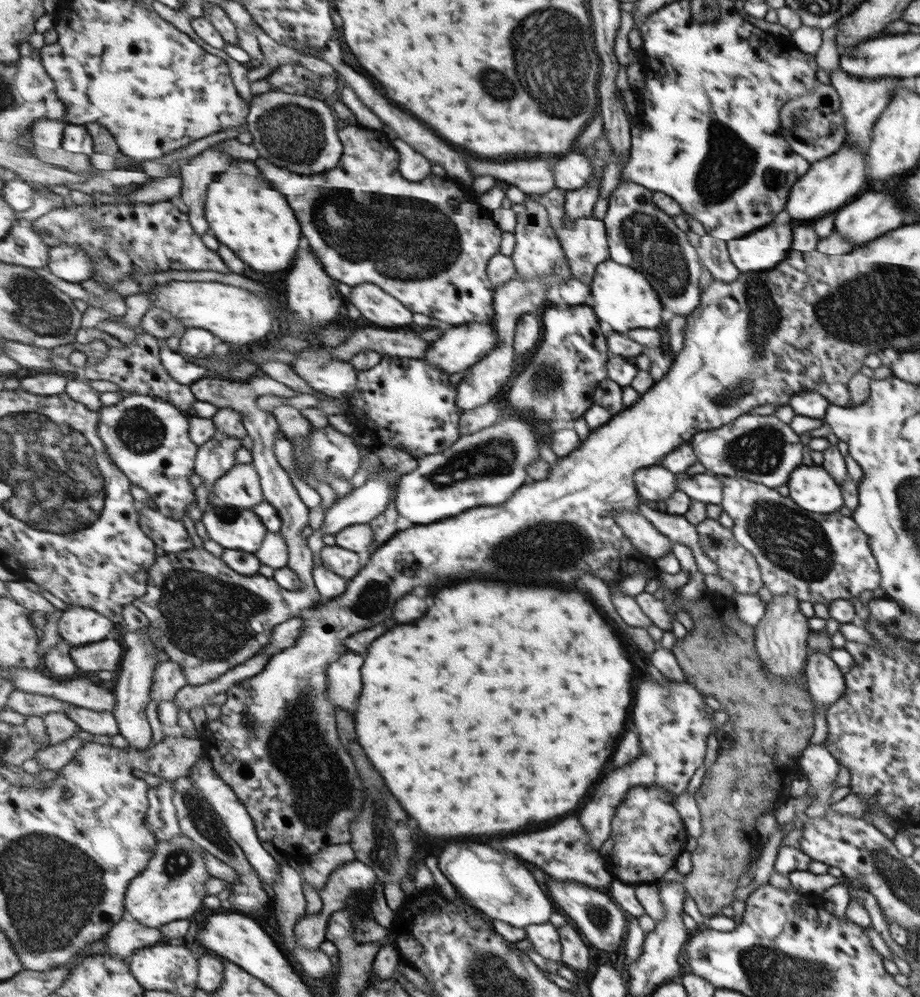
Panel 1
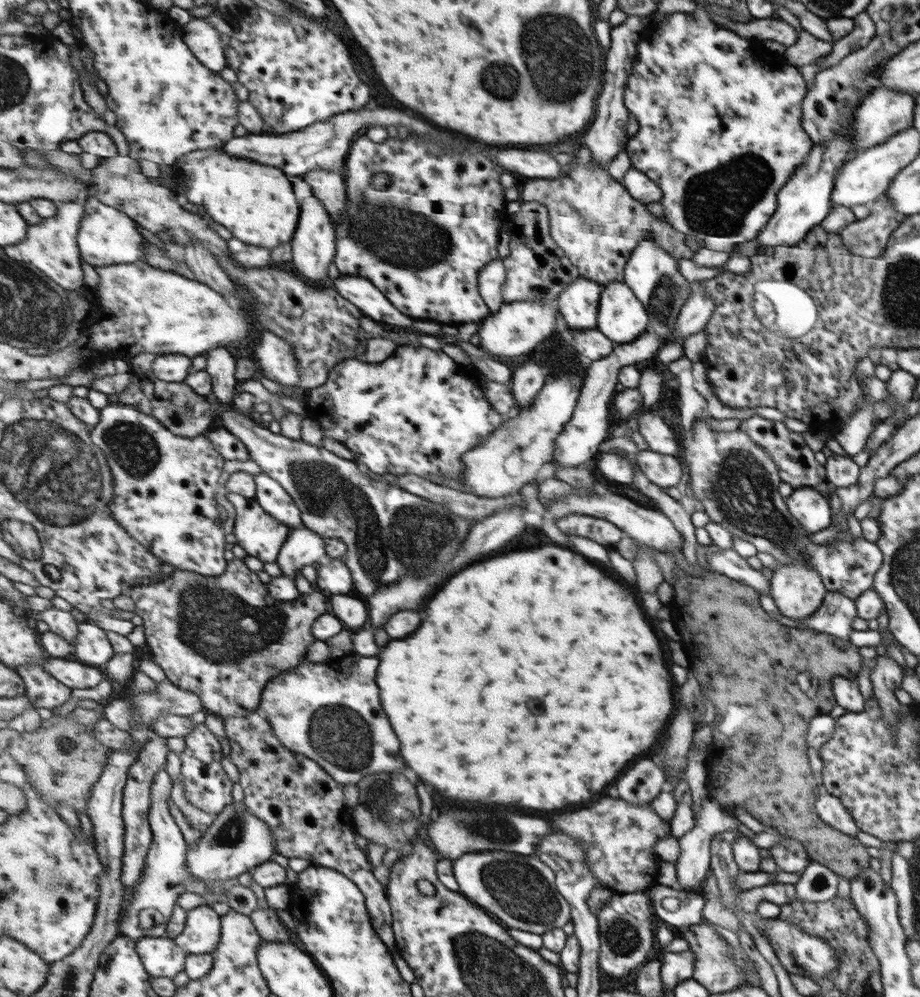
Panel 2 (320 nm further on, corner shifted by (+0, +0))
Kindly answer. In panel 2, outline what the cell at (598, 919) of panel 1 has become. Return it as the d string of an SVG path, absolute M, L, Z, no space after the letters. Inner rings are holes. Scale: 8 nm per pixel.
M615 892L598 914L602 942L599 964L603 972L615 978L627 976L633 968L646 962L647 950L653 946L651 901L644 892Z

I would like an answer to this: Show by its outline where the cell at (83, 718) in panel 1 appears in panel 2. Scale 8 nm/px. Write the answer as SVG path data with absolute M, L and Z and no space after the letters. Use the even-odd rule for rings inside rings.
M31 663L16 668L26 682L26 696L33 702L34 707L49 710L61 708L73 698L73 690L44 670L42 664Z

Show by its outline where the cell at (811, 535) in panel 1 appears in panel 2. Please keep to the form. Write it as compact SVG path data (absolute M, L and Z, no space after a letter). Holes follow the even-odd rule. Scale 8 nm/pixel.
M678 412L673 413L672 431L677 438L680 452L679 460L687 462L687 474L689 475L690 489L693 496L699 502L699 508L707 514L709 520L722 525L731 536L736 536L753 544L756 552L770 554L777 564L799 564L805 562L809 568L817 571L826 592L837 592L850 598L852 601L859 595L863 595L872 589L875 574L883 563L883 554L873 544L863 537L854 539L851 543L839 540L837 544L814 544L807 537L806 530L792 517L792 513L785 508L783 498L777 494L779 475L772 458L764 451L762 446L753 442L749 435L741 429L721 431L712 430L705 421L707 415L703 412L692 420L689 428L685 430L681 425L681 417Z

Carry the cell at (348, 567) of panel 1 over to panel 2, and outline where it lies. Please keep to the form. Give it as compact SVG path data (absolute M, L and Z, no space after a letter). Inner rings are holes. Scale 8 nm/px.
M341 558L334 559L328 566L317 566L317 573L316 586L328 596L355 593L355 581L353 581L351 568L345 565Z

